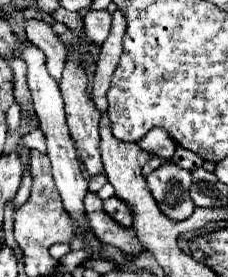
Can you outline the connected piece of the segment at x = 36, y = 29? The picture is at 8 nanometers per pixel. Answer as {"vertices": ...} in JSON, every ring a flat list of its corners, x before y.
{"vertices":[[29,20,27,22,27,40,39,46,47,54,47,70,59,82,63,64,65,64,65,44,59,40,53,26,45,20]]}

